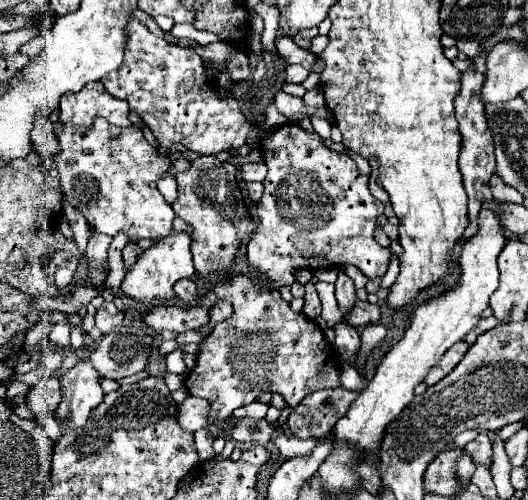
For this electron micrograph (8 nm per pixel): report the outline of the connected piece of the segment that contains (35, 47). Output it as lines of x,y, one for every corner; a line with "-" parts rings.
35,36
35,38
29,40
27,44
23,44
23,46
19,48
19,52
21,52
21,54
27,54
27,56
31,58
31,56
37,56
37,54
41,52
41,48
43,48
43,36

